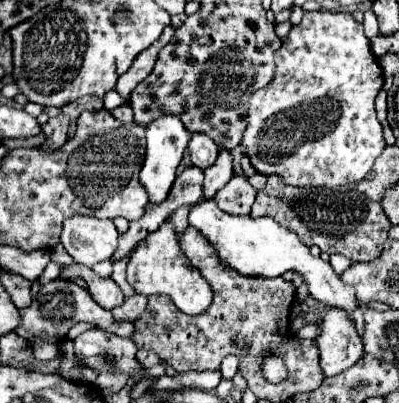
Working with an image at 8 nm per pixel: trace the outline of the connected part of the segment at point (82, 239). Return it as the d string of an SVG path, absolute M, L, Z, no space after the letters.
M74 215L64 223L60 243L76 263L94 267L112 257L118 247L118 231L110 219Z

